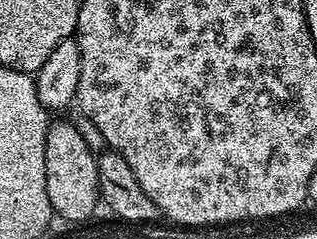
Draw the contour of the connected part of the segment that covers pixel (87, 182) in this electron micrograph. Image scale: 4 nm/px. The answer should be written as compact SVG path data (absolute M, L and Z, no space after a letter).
M57 118L52 121L45 139L45 177L47 198L54 213L65 220L85 220L99 208L97 156L91 151L73 122Z

